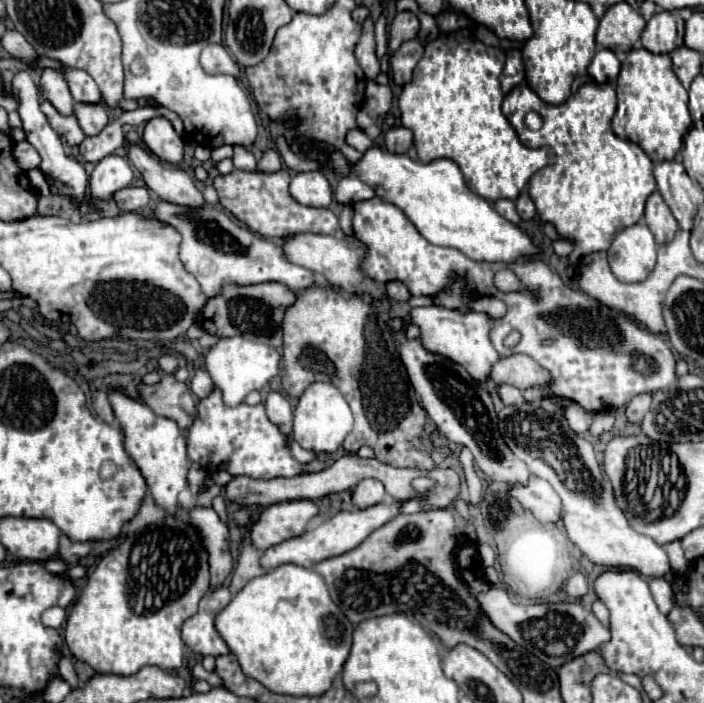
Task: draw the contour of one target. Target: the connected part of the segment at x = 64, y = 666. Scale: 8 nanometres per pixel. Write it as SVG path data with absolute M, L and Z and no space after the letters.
M66 655L60 657L60 661L58 661L58 671L60 671L62 679L70 683L70 687L80 687L80 681L78 681L78 677L76 677L76 673L74 673L74 667L72 667L70 657L66 657Z

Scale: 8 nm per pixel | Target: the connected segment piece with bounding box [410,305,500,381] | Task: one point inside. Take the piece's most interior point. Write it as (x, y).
(461, 338)

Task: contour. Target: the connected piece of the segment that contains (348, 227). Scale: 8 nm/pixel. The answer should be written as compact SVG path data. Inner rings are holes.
M344 205L342 213L338 215L338 221L340 221L344 235L352 235L352 207L350 205Z

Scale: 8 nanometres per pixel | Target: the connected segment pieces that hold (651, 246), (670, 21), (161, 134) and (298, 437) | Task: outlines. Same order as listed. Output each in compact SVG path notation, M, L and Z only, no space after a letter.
M640 221L620 231L608 249L608 263L618 281L644 281L656 265L656 243L648 225Z
M672 11L654 13L646 23L640 41L644 49L652 53L670 53L684 45L684 19Z
M166 117L150 119L144 127L142 139L162 161L178 165L184 159L184 141L180 135L176 135L172 123Z
M320 381L310 383L294 409L292 439L300 443L302 449L312 449L316 453L322 451L334 453L342 445L350 429L352 429L352 411L342 393L338 393L338 389L334 389L334 385L330 383L320 383Z

